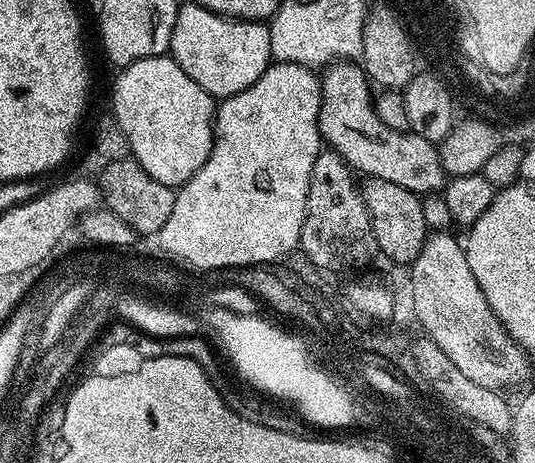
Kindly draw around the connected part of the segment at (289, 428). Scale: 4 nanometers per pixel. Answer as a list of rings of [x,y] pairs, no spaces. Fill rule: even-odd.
[[[134,334],[134,336],[129,337],[128,343],[136,346],[136,350],[140,350],[142,357],[147,360],[160,358],[161,356],[192,358],[192,362],[196,362],[204,370],[204,374],[208,374],[212,386],[216,386],[220,398],[224,398],[224,402],[233,412],[240,414],[248,422],[256,422],[260,426],[268,426],[272,430],[280,430],[293,436],[307,435],[308,425],[305,420],[299,418],[293,411],[279,406],[273,399],[267,398],[263,393],[251,388],[249,384],[239,379],[233,371],[228,370],[227,365],[220,359],[219,353],[212,347],[210,340],[203,338],[201,335],[187,334],[178,337],[160,337]]]

